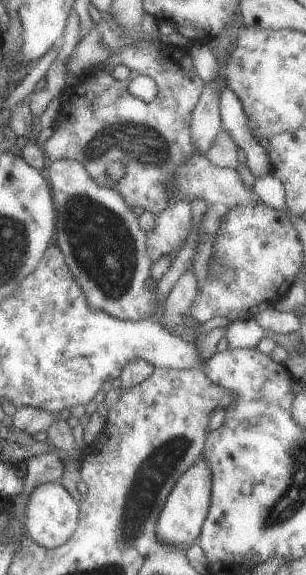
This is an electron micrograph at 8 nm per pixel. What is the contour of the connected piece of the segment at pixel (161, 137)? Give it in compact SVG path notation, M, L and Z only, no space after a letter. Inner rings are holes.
M134 44L121 46L109 53L103 62L88 68L89 72L76 77L74 84L62 89L58 96L56 129L41 146L44 163L56 160L77 161L98 185L115 189L129 208L148 210L154 214L159 212L167 204L165 179L195 151L190 139L189 123L192 110L205 86L192 68L184 69L179 62L171 60L168 49L163 46L141 48ZM118 65L128 69L128 76L122 80L112 77L112 69ZM139 75L152 78L156 84L156 95L151 100L138 99L126 91L128 82ZM113 161L123 163L125 167L124 175L118 181L110 179L105 172L106 165Z

